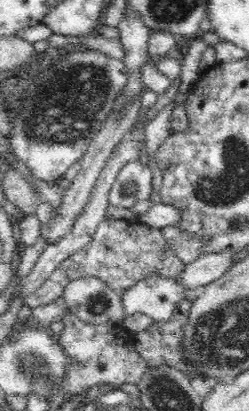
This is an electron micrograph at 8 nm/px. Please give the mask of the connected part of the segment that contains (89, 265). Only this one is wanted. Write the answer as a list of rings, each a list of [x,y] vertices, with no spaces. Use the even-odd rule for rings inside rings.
[[[106,218],[97,227],[89,245],[60,263],[37,291],[24,297],[24,304],[31,309],[39,307],[39,305],[47,305],[62,295],[67,284],[74,281],[76,273],[96,277],[96,279],[104,281],[111,289],[122,293],[125,289],[137,285],[147,276],[175,280],[181,275],[183,269],[185,269],[185,263],[174,254],[166,243],[162,230],[135,221]]]

